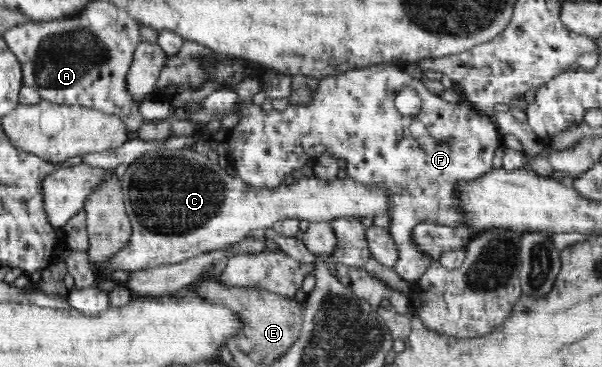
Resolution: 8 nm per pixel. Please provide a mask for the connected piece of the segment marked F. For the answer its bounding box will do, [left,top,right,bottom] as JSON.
[226,64,503,283]

